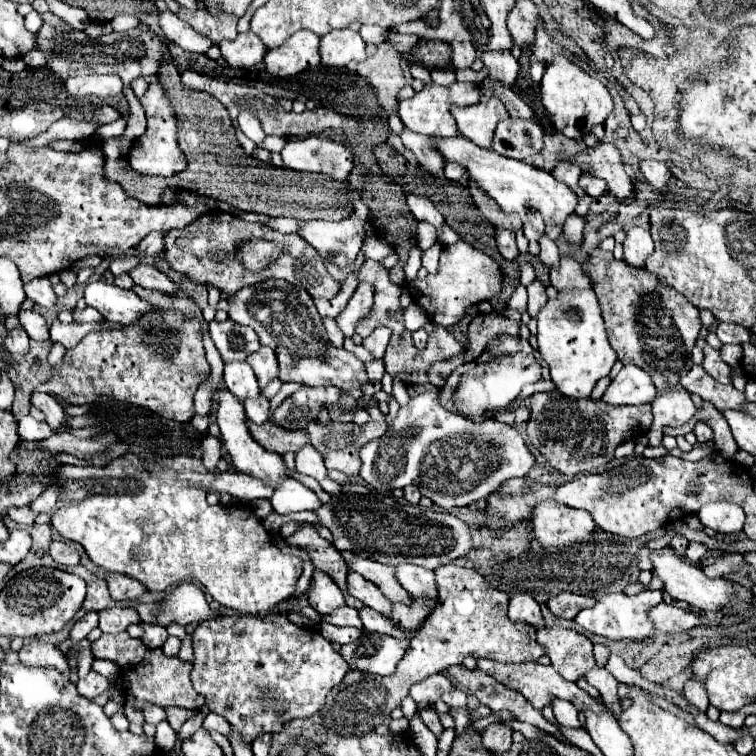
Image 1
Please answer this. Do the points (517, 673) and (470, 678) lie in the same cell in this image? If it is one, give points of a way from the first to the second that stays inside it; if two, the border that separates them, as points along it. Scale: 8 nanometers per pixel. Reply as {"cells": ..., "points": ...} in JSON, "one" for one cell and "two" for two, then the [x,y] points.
{"cells":"two","points":[[477,669],[489,674],[494,680],[506,686],[506,688],[519,692],[530,702],[531,707],[543,711]]}

